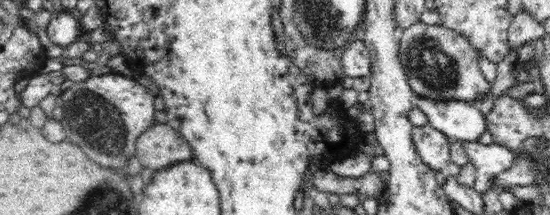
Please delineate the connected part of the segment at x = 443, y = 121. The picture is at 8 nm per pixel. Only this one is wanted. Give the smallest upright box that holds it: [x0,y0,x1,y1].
[417,96,487,141]

